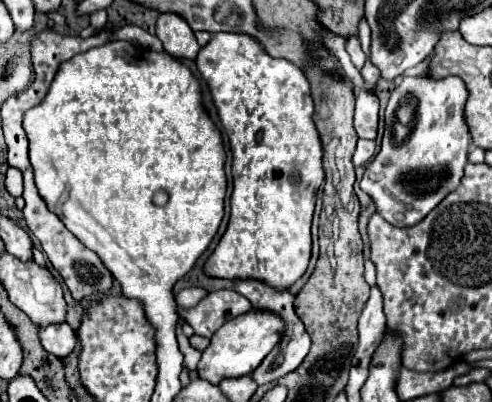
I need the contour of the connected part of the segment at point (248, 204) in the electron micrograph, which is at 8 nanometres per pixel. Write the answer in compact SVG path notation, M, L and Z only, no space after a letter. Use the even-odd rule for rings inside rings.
M214 34L212 40L200 50L196 66L208 84L220 122L228 134L234 176L228 228L204 264L204 270L218 278L258 278L278 288L290 288L306 272L310 260L310 226L316 190L324 182L322 146L312 120L314 102L310 96L308 80L296 64L270 56L264 46L250 34Z

